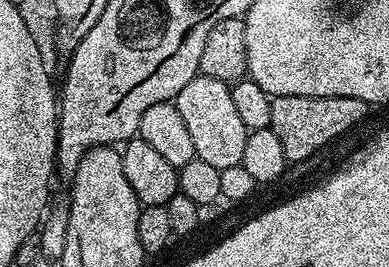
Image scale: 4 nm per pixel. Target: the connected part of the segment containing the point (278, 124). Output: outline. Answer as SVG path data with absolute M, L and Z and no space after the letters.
M277 96L272 99L271 105L271 129L281 141L281 150L285 150L285 158L291 166L317 155L326 144L333 143L338 136L357 127L369 112L369 105L361 102L361 98L340 96Z

